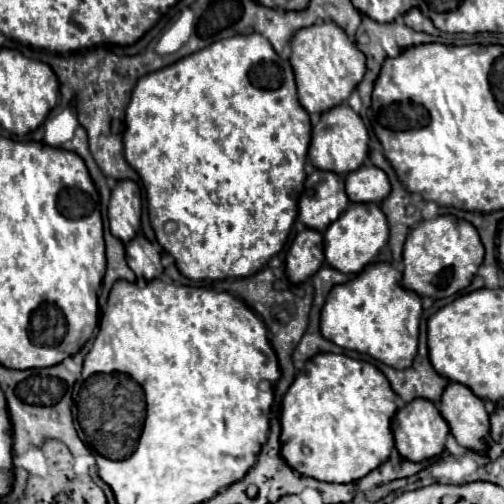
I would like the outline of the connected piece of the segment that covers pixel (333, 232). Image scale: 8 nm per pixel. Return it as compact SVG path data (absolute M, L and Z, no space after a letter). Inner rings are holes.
M350 204L348 210L334 220L324 232L324 254L326 262L344 272L344 274L358 274L372 262L372 258L384 248L388 242L388 222L378 204Z

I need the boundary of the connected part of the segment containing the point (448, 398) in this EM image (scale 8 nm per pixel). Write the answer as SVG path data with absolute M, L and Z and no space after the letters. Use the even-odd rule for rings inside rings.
M448 384L440 400L440 414L448 422L456 442L478 454L486 452L490 420L484 402L462 384Z

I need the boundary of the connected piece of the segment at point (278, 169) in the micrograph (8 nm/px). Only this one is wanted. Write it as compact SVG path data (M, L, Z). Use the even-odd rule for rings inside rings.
M246 34L246 36L232 36L226 40L218 40L182 60L176 64L170 64L158 72L142 76L134 90L132 100L126 108L126 130L124 130L124 156L126 162L140 174L146 198L148 198L148 214L150 224L156 228L156 240L158 244L174 256L176 268L182 276L190 280L224 280L224 278L246 278L254 272L260 272L268 260L278 254L290 234L290 228L298 216L298 196L302 192L302 184L306 178L304 164L306 164L306 152L310 144L310 132L312 124L308 118L308 112L300 106L296 96L296 84L294 74L288 62L280 60L280 56L274 52L272 44L262 34ZM174 220L178 224L178 230L172 234L164 232L164 222Z

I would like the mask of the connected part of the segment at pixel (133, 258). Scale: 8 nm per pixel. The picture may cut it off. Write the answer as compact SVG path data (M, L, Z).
M142 234L126 246L128 266L136 276L142 276L146 280L154 280L162 274L161 257L161 247L148 242Z

